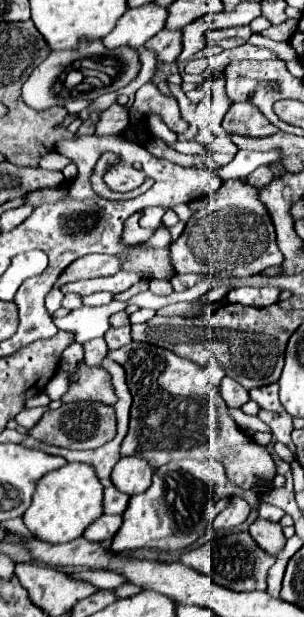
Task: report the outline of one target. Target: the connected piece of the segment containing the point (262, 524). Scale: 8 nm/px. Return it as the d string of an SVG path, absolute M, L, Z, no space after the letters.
M258 518L256 522L250 524L248 530L250 530L252 538L258 542L258 546L272 556L276 556L286 544L286 538L284 538L284 532L282 532L280 524L272 524L268 520Z

